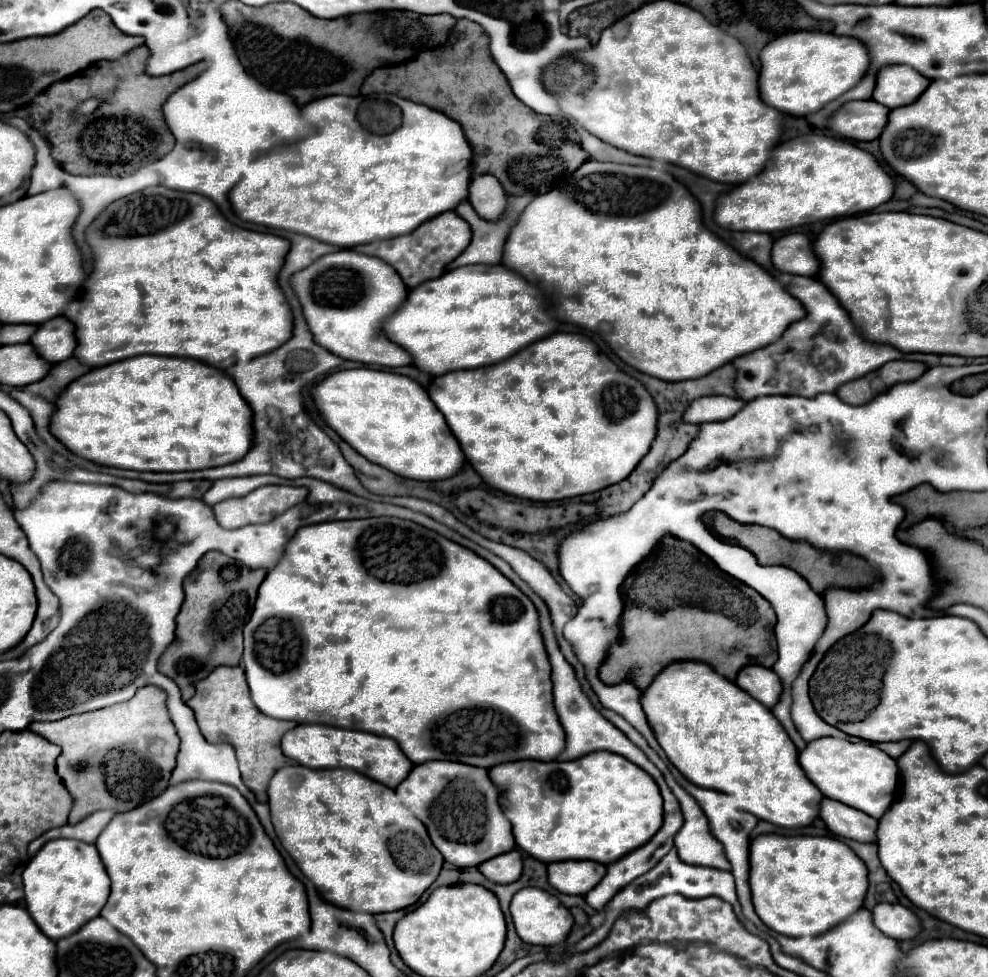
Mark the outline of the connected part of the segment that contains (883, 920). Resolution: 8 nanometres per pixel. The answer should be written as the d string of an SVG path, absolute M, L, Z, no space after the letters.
M876 904L872 910L872 918L878 930L898 942L912 940L920 932L918 916L902 904Z

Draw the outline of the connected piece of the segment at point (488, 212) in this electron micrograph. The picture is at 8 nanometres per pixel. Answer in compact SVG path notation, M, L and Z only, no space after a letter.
M482 174L472 178L468 202L472 202L472 208L476 210L476 214L480 214L480 218L488 218L490 222L504 214L508 206L508 196L494 176Z

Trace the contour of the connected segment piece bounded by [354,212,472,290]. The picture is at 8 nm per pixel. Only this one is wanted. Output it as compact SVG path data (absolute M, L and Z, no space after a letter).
M444 212L424 222L418 230L414 230L408 236L382 240L378 244L376 242L362 244L362 246L356 246L354 250L368 254L368 256L378 256L384 262L388 262L404 278L404 284L412 290L420 286L420 282L426 282L426 280L432 280L444 274L444 266L450 264L468 246L470 240L472 240L472 230L468 222L464 222L456 212Z

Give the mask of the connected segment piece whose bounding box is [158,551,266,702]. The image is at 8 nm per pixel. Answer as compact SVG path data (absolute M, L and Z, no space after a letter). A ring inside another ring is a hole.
M209 551L204 554L192 574L186 576L186 580L184 580L186 598L184 598L184 604L178 614L176 640L164 650L164 654L158 660L158 670L178 684L178 688L182 690L184 702L188 702L194 696L196 682L206 678L212 672L212 668L216 668L220 664L236 666L240 662L240 656L242 656L240 632L242 632L244 622L250 620L256 592L258 592L258 586L262 584L264 576L266 576L266 570L262 570L262 568L250 570L244 564L232 560L218 551ZM228 582L230 582L230 592L228 592ZM213 603L218 603L216 604L218 606L216 614L218 614L218 620L222 620L220 631L209 631L210 627L216 626L212 620L214 616L212 608L215 607Z

